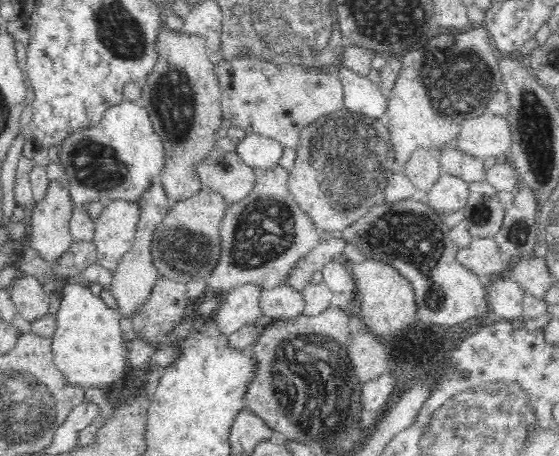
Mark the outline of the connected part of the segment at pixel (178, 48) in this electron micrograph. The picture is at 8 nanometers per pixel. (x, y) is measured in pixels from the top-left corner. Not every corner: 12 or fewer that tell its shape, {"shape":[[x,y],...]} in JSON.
{"shape":[[163,25],[141,105],[172,201],[204,187],[221,91],[206,40]]}

